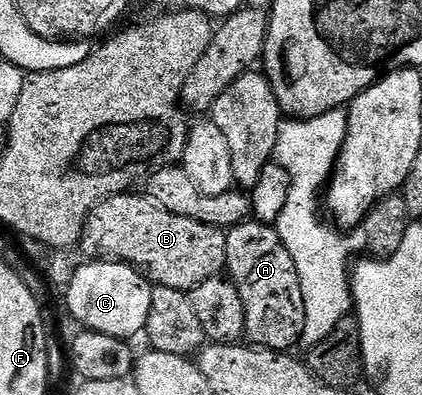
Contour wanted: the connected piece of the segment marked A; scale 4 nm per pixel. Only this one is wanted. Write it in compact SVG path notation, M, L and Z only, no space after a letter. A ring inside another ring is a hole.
M248 220L226 231L226 236L226 269L229 271L231 281L239 287L241 304L245 304L246 341L256 348L290 351L291 345L302 339L305 328L305 300L301 296L301 280L297 276L297 264L293 264L293 256L289 256L279 231L264 222Z

